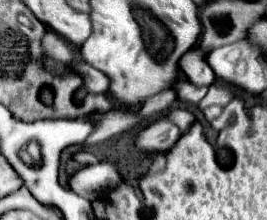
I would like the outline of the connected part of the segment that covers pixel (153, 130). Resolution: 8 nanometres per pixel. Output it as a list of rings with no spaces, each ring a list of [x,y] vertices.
[[[166,117],[156,119],[154,123],[150,123],[146,129],[142,129],[136,135],[136,149],[144,151],[144,153],[152,153],[152,151],[168,151],[178,139],[178,129],[174,123],[166,121]]]

